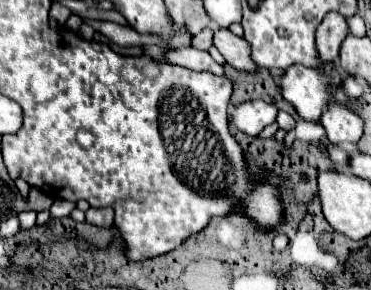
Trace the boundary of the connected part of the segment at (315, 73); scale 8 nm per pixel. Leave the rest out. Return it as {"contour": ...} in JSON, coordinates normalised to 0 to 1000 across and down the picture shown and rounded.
{"contour":[[[865,217],[860,231],[790,224],[774,231],[757,272],[757,321],[822,417],[854,417],[892,341],[887,307],[908,293],[919,293],[919,259],[903,217]]]}

